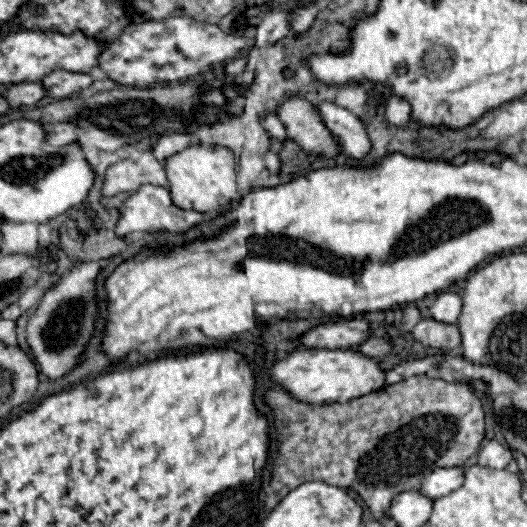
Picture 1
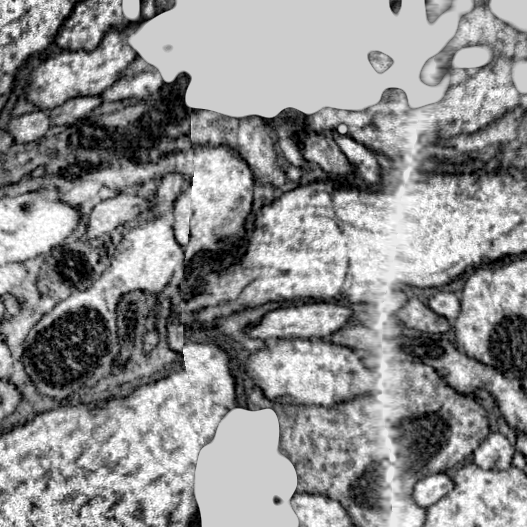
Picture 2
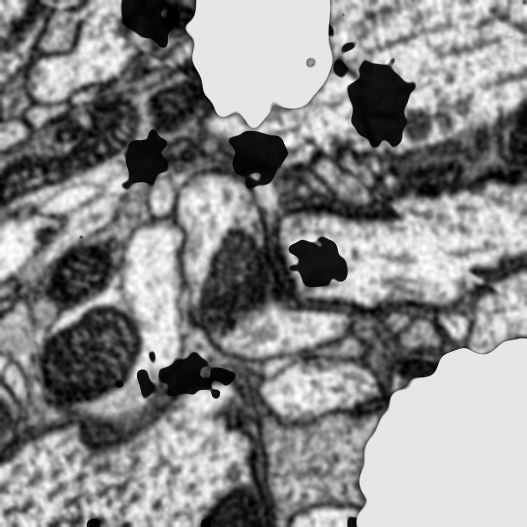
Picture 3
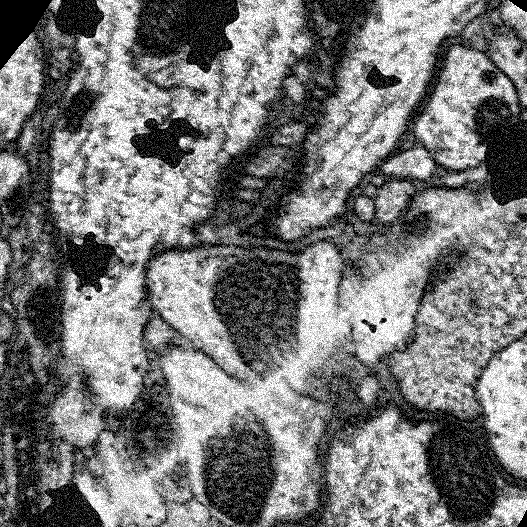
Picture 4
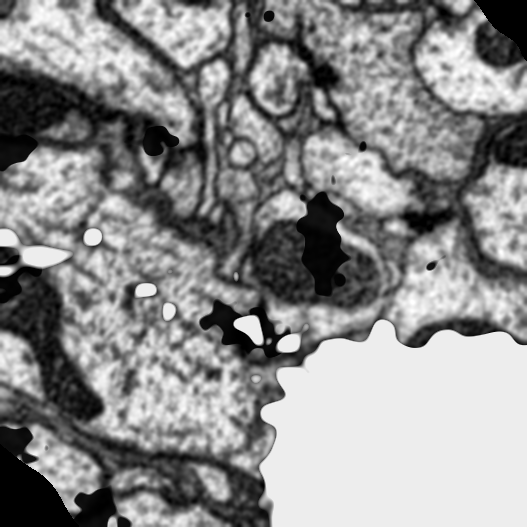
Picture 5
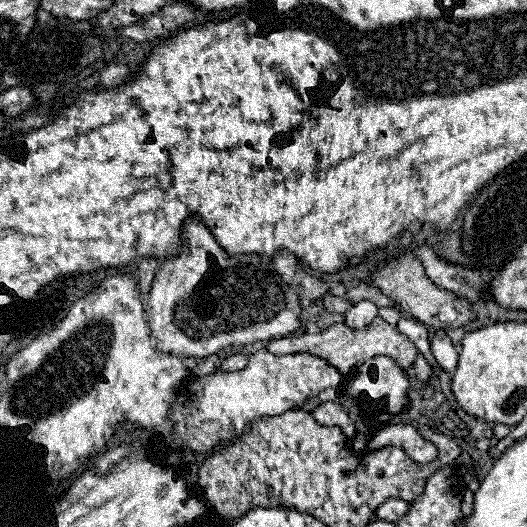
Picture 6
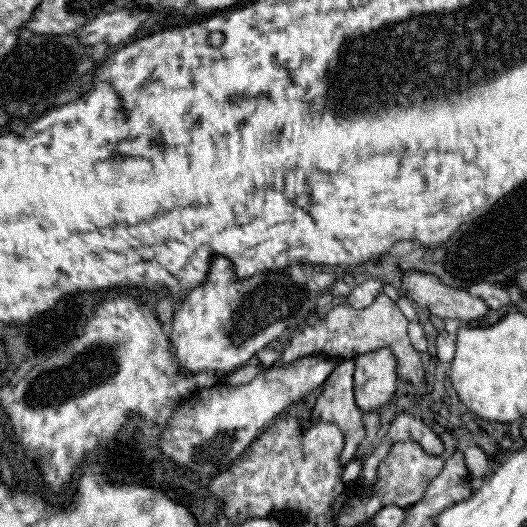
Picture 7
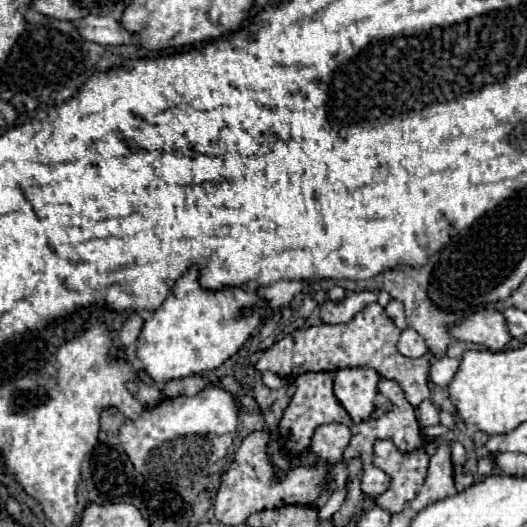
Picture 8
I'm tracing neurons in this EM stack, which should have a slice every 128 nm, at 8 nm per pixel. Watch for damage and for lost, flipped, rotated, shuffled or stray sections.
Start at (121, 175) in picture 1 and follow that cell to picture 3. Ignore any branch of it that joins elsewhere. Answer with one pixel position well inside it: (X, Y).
(77, 226)

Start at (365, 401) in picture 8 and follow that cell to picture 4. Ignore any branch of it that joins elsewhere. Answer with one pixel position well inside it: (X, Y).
(424, 221)

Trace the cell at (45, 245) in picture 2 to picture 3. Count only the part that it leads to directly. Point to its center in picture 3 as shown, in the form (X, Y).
(1, 254)

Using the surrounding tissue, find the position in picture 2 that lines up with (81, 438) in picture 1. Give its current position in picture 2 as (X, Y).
(78, 449)

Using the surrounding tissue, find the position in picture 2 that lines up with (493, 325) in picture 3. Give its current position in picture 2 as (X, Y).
(481, 312)

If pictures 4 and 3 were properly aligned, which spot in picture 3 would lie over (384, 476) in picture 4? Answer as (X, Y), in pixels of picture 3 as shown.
(167, 491)

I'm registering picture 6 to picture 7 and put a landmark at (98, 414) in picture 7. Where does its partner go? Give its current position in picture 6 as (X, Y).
(85, 428)

